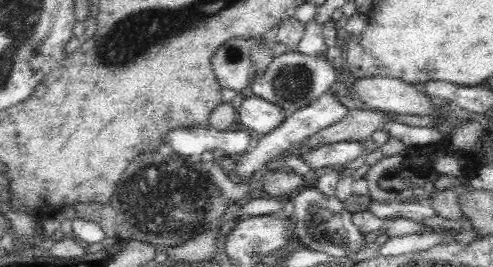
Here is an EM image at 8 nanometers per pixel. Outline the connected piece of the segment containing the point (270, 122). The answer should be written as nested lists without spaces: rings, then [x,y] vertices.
[[[261,97],[237,100],[237,105],[239,121],[245,129],[256,131],[260,136],[273,131],[288,116],[279,106]]]

